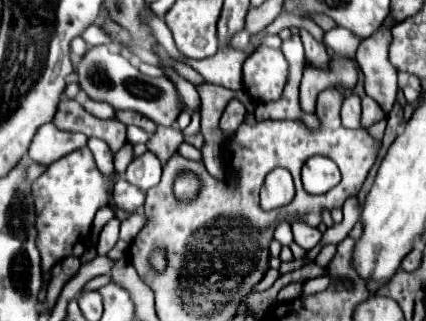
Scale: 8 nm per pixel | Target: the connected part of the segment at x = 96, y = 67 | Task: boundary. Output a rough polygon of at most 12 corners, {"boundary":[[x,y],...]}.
{"boundary":[[107,45],[77,67],[81,89],[171,127],[183,111],[171,79],[143,75]]}

